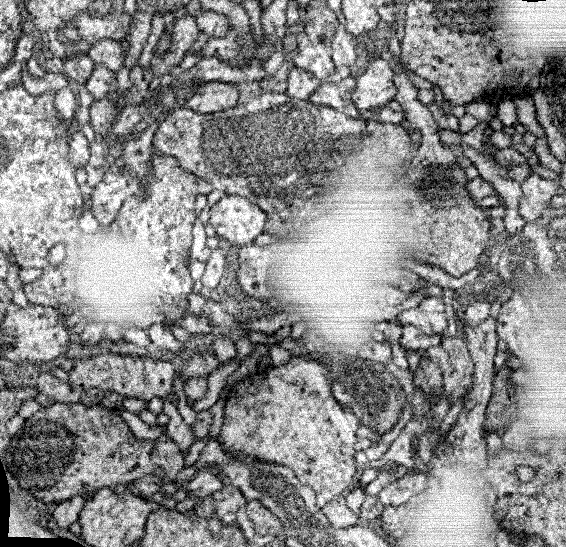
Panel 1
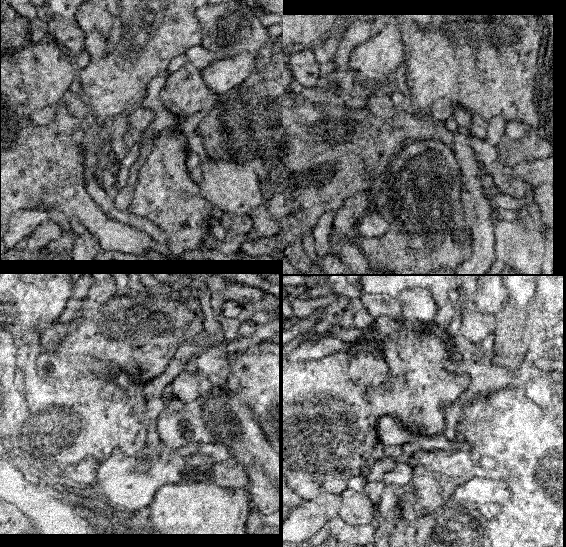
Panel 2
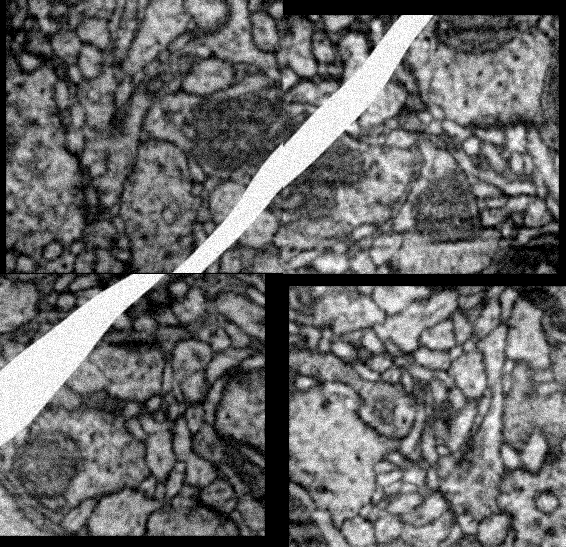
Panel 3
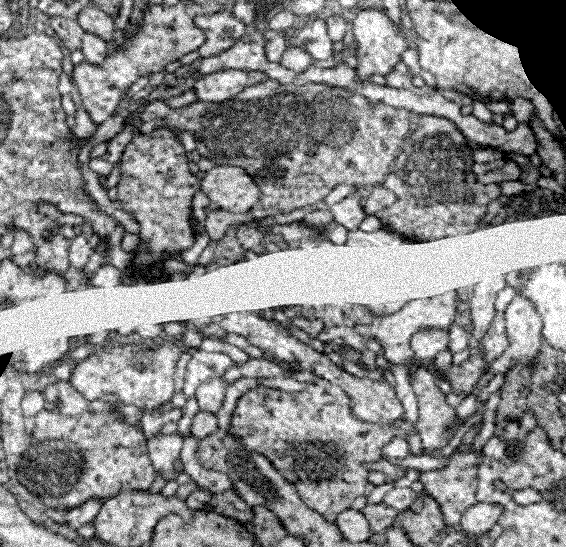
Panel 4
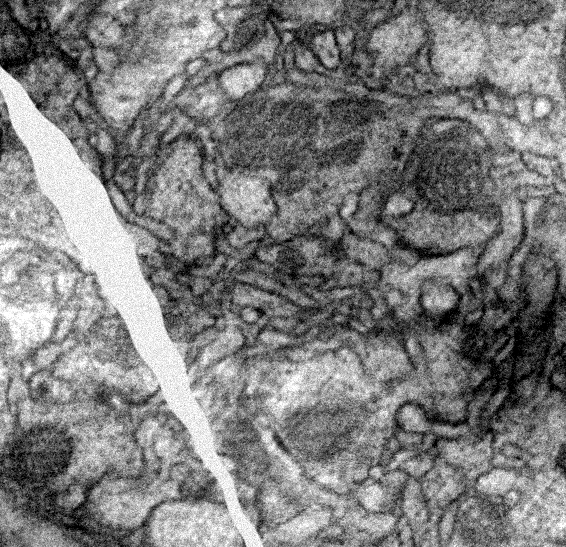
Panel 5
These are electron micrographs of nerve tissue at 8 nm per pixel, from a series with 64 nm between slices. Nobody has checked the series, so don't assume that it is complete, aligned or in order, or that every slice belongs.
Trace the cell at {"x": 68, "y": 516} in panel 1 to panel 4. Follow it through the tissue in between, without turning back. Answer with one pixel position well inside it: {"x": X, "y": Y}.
{"x": 81, "y": 515}

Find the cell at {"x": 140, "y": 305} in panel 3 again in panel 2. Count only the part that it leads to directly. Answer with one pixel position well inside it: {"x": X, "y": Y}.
{"x": 159, "y": 189}

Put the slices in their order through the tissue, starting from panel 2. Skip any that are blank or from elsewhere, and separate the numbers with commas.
2, 5, 4, 3, 1

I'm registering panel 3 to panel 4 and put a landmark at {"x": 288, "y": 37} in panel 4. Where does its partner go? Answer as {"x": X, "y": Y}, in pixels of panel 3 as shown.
{"x": 280, "y": 30}

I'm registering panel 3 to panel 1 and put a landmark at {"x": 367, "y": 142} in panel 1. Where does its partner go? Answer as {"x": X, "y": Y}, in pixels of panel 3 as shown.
{"x": 370, "y": 167}

